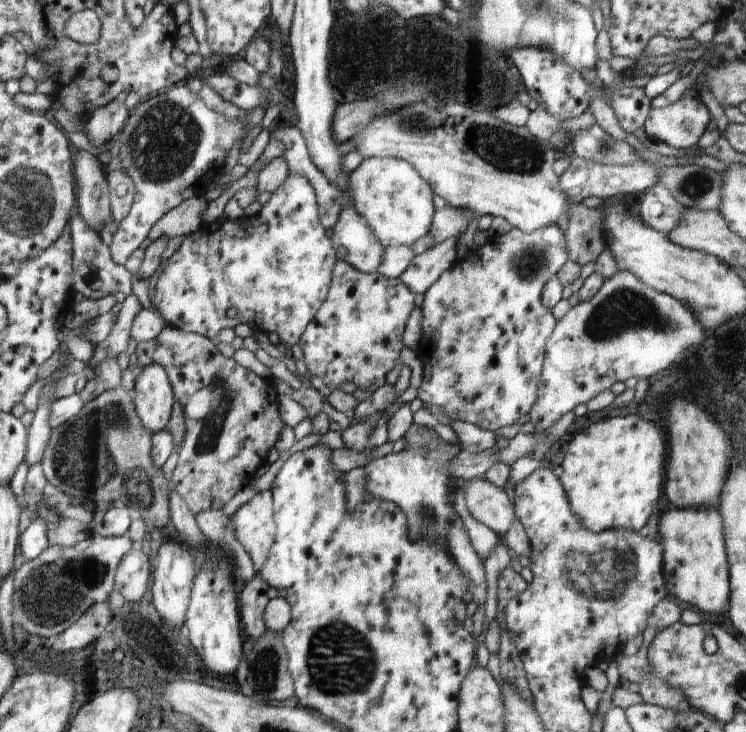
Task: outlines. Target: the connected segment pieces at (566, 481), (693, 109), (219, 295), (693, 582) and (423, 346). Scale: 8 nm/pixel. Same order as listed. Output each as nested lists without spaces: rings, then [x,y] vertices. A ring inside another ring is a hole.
[[[638,414],[606,418],[577,432],[564,455],[561,464],[563,471],[558,478],[567,494],[571,511],[582,526],[592,533],[599,533],[608,529],[639,531],[647,524],[652,514],[656,513],[656,503],[660,498],[667,446],[664,433],[652,422],[644,422]]]
[[[684,94],[668,106],[651,107],[644,125],[645,134],[653,141],[665,142],[674,148],[696,148],[711,116],[707,103],[698,96]]]
[[[289,172],[285,181],[271,194],[270,200],[263,205],[260,212],[255,216],[251,218],[243,216],[235,220],[220,218],[220,220],[213,223],[202,222],[198,230],[184,235],[177,251],[166,261],[166,267],[162,270],[161,277],[158,278],[156,292],[154,292],[154,298],[151,303],[168,325],[187,331],[188,333],[201,334],[210,340],[216,341],[216,335],[222,328],[235,328],[240,323],[248,324],[250,327],[257,324],[260,326],[260,330],[264,330],[264,332],[276,332],[281,342],[290,350],[299,341],[300,335],[303,334],[306,325],[313,320],[318,309],[323,305],[329,291],[332,271],[337,261],[332,238],[326,236],[326,229],[320,224],[319,218],[318,203],[312,185],[301,174]],[[229,308],[236,308],[236,316],[234,318],[228,317]]]
[[[670,506],[657,518],[658,539],[663,546],[662,576],[668,594],[678,598],[684,604],[698,608],[706,614],[716,614],[728,608],[730,596],[729,572],[722,517],[716,507],[688,507],[687,509]]]
[[[558,224],[541,226],[530,234],[526,234],[519,228],[511,227],[506,234],[498,236],[496,240],[484,244],[479,249],[470,250],[462,260],[456,260],[446,272],[443,272],[438,277],[438,280],[435,280],[428,287],[428,290],[418,298],[422,315],[422,334],[418,346],[418,356],[423,364],[423,381],[420,387],[417,388],[417,397],[422,400],[424,406],[436,404],[438,408],[441,408],[444,418],[448,418],[451,421],[472,423],[487,431],[495,431],[503,426],[510,426],[516,423],[520,416],[529,413],[532,404],[536,400],[541,382],[541,372],[545,359],[545,344],[548,337],[552,334],[555,324],[558,322],[554,319],[552,311],[541,303],[540,295],[546,281],[551,276],[556,275],[568,259],[566,239],[563,230],[560,229]]]

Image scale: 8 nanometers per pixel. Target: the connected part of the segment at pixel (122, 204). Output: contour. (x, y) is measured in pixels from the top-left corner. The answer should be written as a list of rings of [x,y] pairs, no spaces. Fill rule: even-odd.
[[[110,164],[111,168],[106,166],[106,170],[110,170],[107,176],[109,184],[109,205],[111,215],[114,216],[115,222],[122,222],[130,212],[133,196],[136,192],[132,179],[122,170],[119,164]]]

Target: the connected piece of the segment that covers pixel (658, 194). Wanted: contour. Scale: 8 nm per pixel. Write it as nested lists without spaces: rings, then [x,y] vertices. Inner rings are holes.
[[[660,183],[646,190],[644,196],[639,198],[638,208],[643,222],[665,235],[678,224],[686,210],[685,206],[674,199],[671,192]]]

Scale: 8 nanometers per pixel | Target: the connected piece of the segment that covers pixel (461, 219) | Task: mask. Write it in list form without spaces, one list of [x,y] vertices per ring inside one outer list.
[[[448,205],[443,209],[438,209],[433,214],[431,228],[428,229],[433,244],[437,245],[451,238],[458,239],[471,220],[467,213],[465,210]]]

